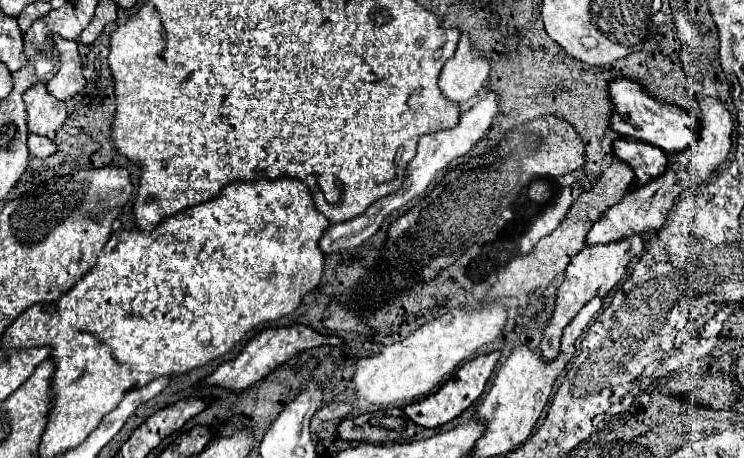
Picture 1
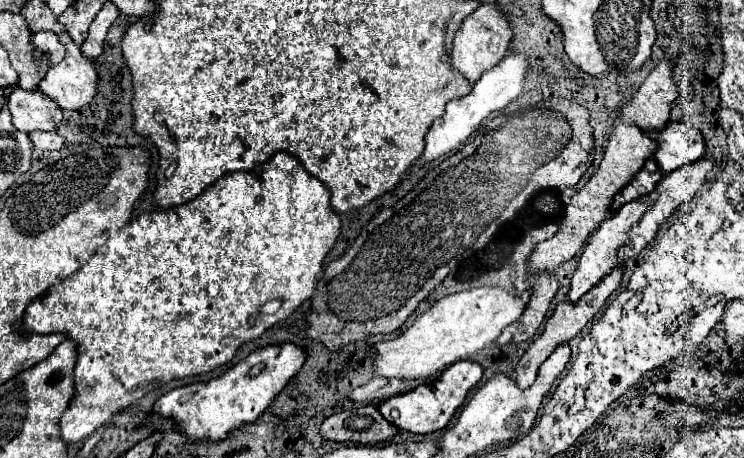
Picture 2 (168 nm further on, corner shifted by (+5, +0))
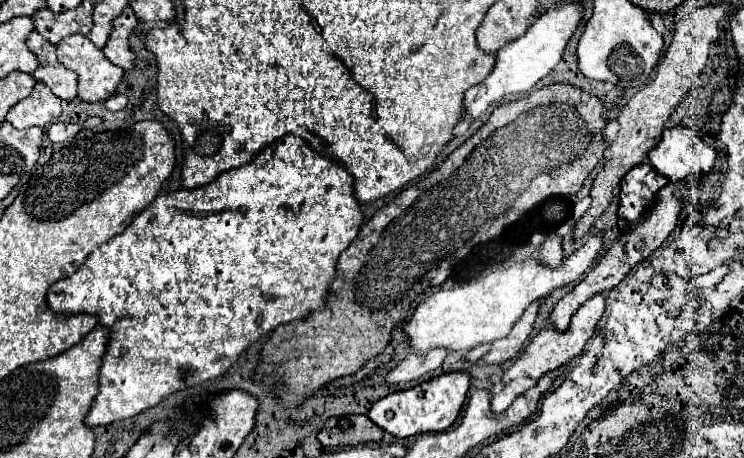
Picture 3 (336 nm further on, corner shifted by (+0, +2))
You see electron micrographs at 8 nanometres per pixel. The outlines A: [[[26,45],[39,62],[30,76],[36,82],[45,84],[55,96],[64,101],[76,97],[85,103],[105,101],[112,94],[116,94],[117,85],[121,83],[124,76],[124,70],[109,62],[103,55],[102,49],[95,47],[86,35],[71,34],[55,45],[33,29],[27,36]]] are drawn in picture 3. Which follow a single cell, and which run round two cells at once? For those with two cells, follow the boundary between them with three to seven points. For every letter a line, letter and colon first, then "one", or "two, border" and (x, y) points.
A: two, border (56, 45), (55, 54), (57, 60), (76, 76), (76, 96)

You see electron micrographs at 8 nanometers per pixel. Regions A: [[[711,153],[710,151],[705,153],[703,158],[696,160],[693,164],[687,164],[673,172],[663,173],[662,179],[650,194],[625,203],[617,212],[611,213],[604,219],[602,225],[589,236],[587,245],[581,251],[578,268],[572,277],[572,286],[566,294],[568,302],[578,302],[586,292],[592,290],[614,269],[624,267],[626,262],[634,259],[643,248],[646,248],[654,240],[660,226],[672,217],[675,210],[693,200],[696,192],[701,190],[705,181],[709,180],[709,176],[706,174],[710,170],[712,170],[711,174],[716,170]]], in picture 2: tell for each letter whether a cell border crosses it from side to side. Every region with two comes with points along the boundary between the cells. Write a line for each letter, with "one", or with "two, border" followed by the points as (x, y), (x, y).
A: one

